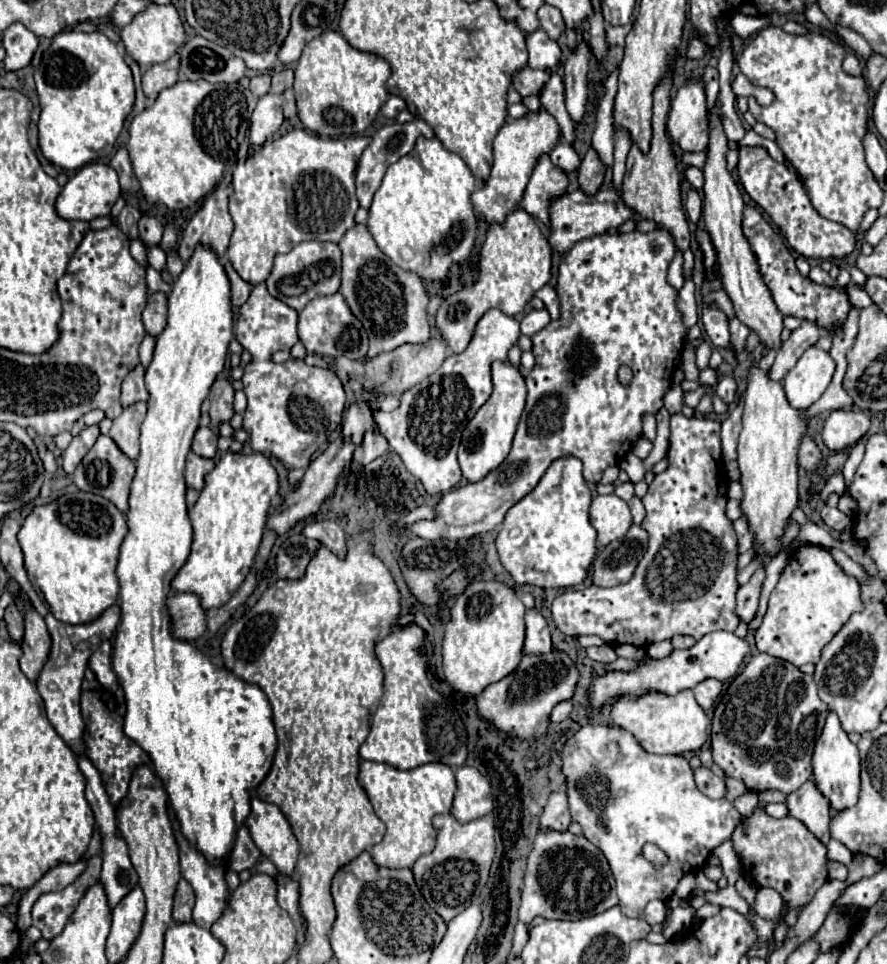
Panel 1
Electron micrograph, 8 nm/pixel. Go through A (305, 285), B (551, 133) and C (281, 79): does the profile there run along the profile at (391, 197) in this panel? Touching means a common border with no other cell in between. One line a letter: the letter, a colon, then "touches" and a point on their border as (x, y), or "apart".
A: apart
B: touches (470, 200)
C: apart

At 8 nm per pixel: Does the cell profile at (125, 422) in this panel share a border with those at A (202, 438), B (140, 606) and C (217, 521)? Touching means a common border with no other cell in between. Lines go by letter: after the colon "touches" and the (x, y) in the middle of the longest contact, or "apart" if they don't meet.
A: apart
B: touches (140, 430)
C: apart

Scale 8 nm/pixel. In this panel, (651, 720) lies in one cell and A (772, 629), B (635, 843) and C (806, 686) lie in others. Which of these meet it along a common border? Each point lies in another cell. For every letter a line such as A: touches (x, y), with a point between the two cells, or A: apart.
A: apart
B: touches (640, 744)
C: touches (708, 729)

